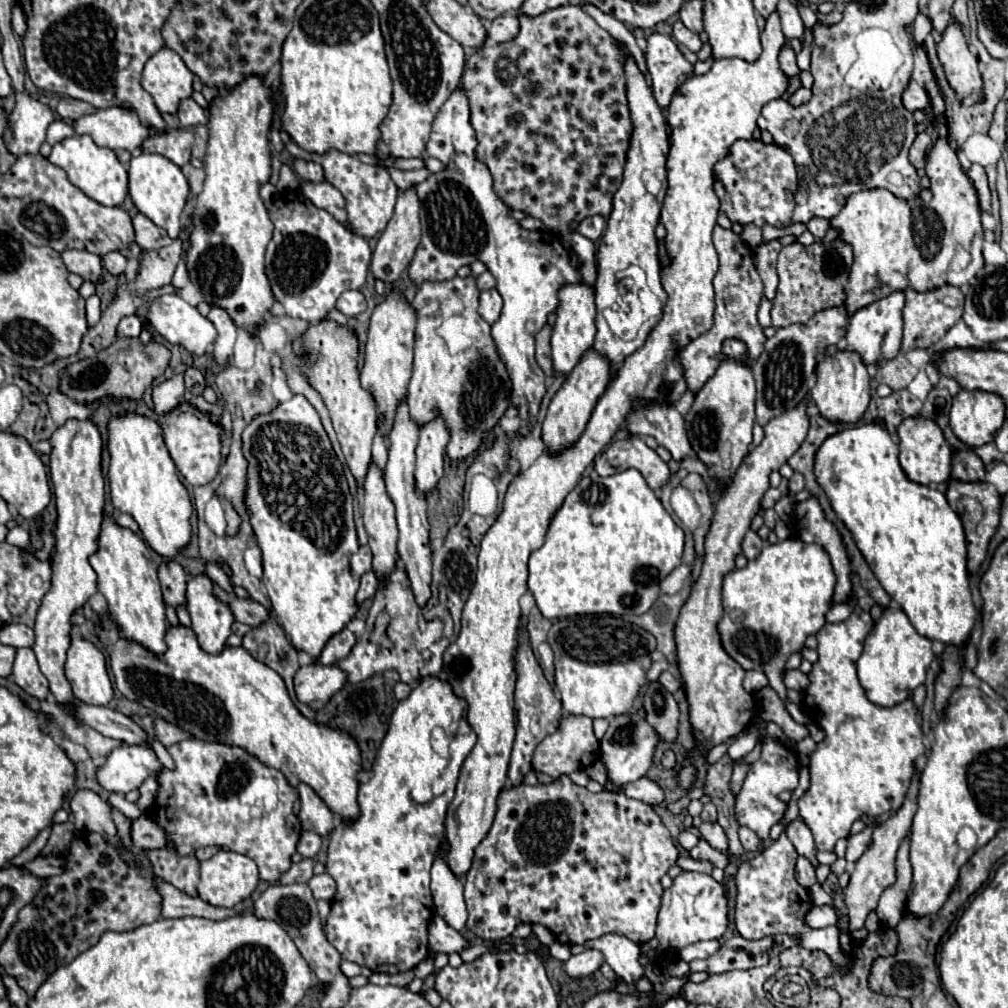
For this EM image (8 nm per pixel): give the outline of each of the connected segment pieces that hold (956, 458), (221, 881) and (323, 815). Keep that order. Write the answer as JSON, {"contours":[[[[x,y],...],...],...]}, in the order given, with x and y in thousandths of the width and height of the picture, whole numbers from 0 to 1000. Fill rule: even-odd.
{"contours":[[[[948,447],[944,451],[944,475],[956,479],[976,477],[976,459],[966,447]]],[[[216,844],[210,852],[198,858],[198,876],[196,876],[196,890],[214,900],[232,900],[246,892],[256,878],[256,860],[254,856],[238,846],[232,844]]],[[[296,779],[296,789],[300,795],[300,803],[296,807],[300,822],[312,824],[315,828],[325,828],[331,822],[331,813],[325,799],[308,783],[306,779]]]]}

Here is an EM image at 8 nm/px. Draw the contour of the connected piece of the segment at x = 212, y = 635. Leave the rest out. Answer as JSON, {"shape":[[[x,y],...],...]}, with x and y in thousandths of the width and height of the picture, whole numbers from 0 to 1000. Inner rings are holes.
{"shape":[[[204,568],[187,572],[185,582],[185,604],[198,642],[206,648],[218,648],[232,618],[226,598],[212,590],[212,578]]]}

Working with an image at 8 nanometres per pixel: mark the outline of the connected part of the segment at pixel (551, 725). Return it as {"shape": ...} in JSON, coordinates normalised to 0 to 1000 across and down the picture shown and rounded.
{"shape":[[[520,628],[520,636],[514,642],[512,648],[512,735],[510,735],[510,743],[508,743],[508,753],[506,753],[506,763],[504,763],[504,773],[508,779],[516,779],[520,769],[528,763],[526,755],[528,755],[528,747],[532,743],[532,739],[548,729],[554,721],[556,721],[556,713],[558,713],[558,697],[556,693],[552,693],[546,678],[540,674],[540,668],[526,644],[524,638],[524,630]]]}

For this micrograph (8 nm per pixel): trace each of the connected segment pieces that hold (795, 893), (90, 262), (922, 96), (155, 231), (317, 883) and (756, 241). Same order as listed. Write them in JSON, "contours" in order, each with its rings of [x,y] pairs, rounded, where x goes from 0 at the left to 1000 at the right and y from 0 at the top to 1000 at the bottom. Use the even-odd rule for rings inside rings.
{"contours":[[[[778,830],[764,836],[756,846],[746,850],[744,854],[738,854],[732,858],[730,866],[730,922],[738,932],[756,932],[760,928],[768,926],[784,926],[786,934],[798,941],[813,941],[837,961],[837,947],[833,947],[833,934],[831,934],[831,922],[817,920],[817,922],[806,922],[800,916],[800,908],[806,902],[806,890],[804,884],[798,882],[790,870],[788,870],[788,858],[790,858],[790,842]]],[[[71,247],[71,249],[63,249],[62,257],[63,257],[65,267],[69,271],[79,273],[83,279],[91,279],[91,281],[101,281],[103,279],[101,261],[99,261],[97,253],[87,251],[87,249]]],[[[903,80],[903,84],[895,94],[895,102],[903,112],[907,112],[911,108],[919,108],[923,104],[923,96],[915,84],[911,84],[909,80]]],[[[137,211],[133,217],[133,229],[135,229],[135,241],[141,245],[141,249],[151,249],[167,243],[167,233],[161,225],[155,225],[145,213]]],[[[319,866],[319,868],[313,868],[306,874],[310,886],[312,886],[312,892],[321,892],[321,894],[327,894],[333,886],[333,874],[325,868],[325,866]]],[[[738,223],[736,239],[738,239],[742,245],[750,247],[750,245],[756,241],[756,229],[754,229],[754,227],[750,227],[750,223]]]]}

